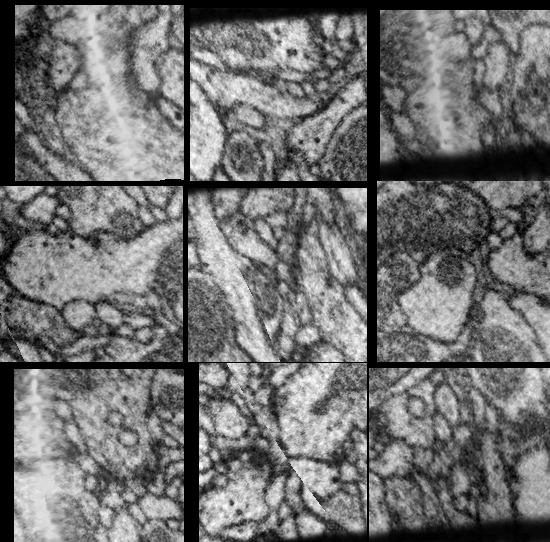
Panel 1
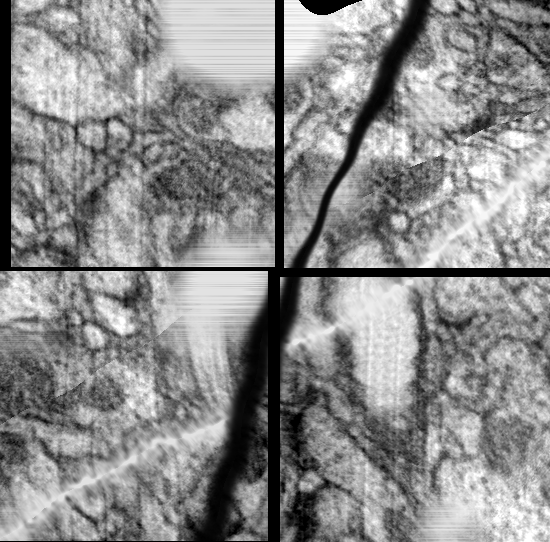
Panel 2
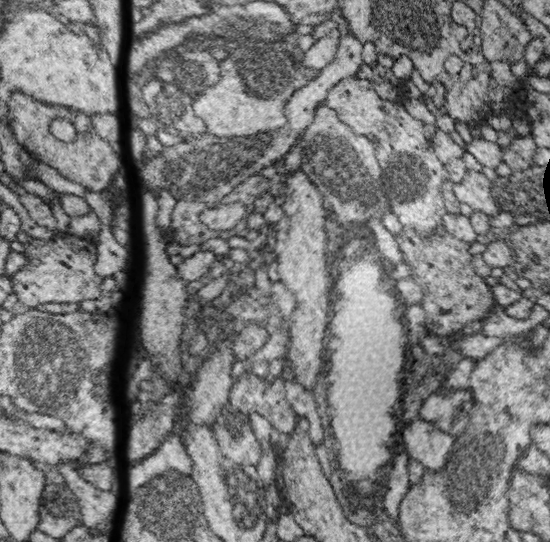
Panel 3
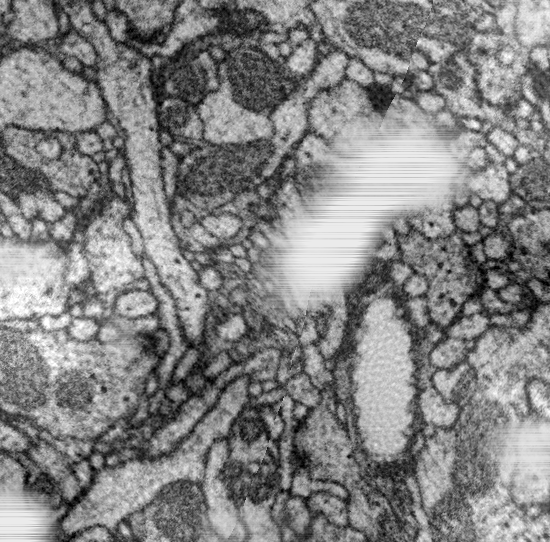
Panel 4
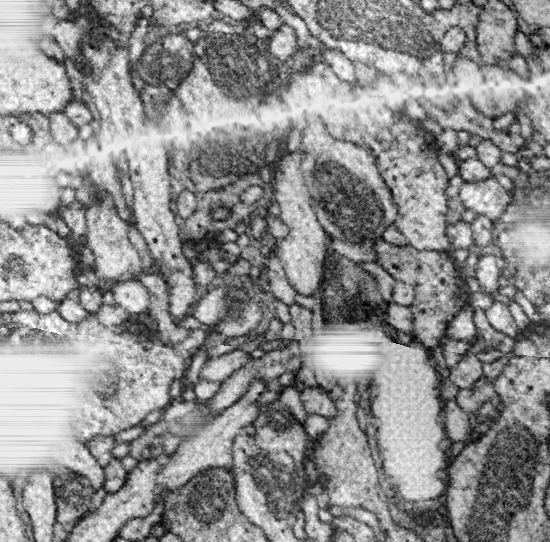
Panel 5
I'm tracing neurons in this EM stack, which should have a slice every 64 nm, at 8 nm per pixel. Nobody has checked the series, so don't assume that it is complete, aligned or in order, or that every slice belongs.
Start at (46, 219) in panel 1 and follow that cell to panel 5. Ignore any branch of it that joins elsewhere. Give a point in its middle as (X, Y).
(67, 35)

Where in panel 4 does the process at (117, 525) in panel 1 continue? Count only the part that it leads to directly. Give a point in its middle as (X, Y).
(493, 184)

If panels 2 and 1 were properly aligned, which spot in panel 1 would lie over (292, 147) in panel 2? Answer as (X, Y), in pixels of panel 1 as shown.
(469, 324)

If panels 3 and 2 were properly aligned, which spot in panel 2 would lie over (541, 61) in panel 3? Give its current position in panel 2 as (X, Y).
(549, 85)

